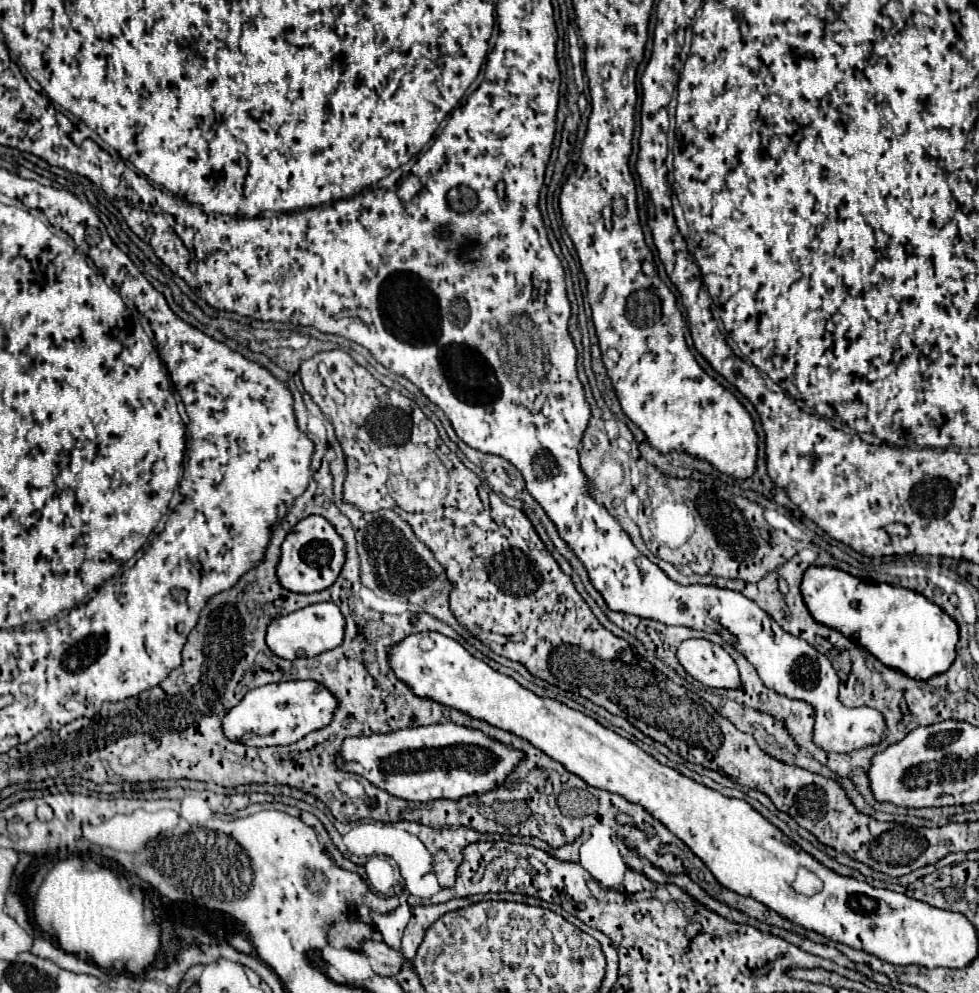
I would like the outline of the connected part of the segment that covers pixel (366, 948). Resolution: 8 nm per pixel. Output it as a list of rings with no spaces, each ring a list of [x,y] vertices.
[[[366,938],[360,942],[360,950],[366,954],[366,958],[372,964],[372,970],[380,976],[396,976],[402,966],[402,954],[386,946],[384,942],[376,942],[372,938]]]

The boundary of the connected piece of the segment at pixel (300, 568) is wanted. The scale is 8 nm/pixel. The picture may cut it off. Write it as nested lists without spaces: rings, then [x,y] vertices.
[[[314,514],[314,516],[300,520],[294,526],[294,530],[286,536],[282,544],[282,556],[280,556],[276,574],[278,574],[280,584],[286,590],[312,594],[312,592],[330,588],[336,582],[344,562],[346,562],[346,542],[326,518]]]

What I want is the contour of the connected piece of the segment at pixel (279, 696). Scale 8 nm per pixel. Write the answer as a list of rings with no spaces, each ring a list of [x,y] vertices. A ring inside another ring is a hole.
[[[314,680],[272,682],[250,690],[238,706],[234,706],[222,720],[224,732],[230,740],[246,746],[284,746],[302,740],[306,734],[328,726],[338,710],[336,694]]]

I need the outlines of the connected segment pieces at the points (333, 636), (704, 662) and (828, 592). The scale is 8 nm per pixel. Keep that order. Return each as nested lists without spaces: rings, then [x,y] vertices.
[[[320,602],[296,610],[292,614],[286,614],[282,618],[276,618],[268,626],[266,644],[276,656],[286,660],[296,660],[302,656],[318,656],[344,642],[344,628],[346,628],[346,618],[342,618],[338,606],[334,606],[334,602]]]
[[[684,640],[676,652],[684,670],[710,688],[738,688],[740,676],[730,654],[708,640]]]
[[[810,566],[802,578],[802,598],[814,616],[816,622],[842,632],[844,636],[852,638],[860,646],[864,646],[870,654],[874,654],[882,664],[888,668],[900,670],[910,678],[928,680],[934,674],[946,672],[948,666],[956,658],[956,644],[958,644],[958,624],[934,602],[926,600],[922,594],[908,590],[908,588],[894,588],[890,584],[874,584],[864,582],[848,572],[830,566]]]

